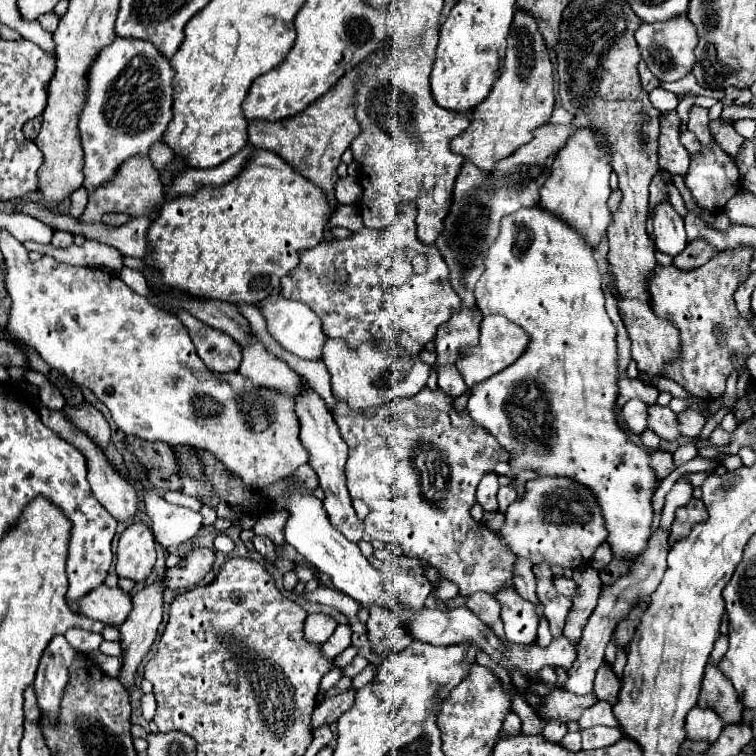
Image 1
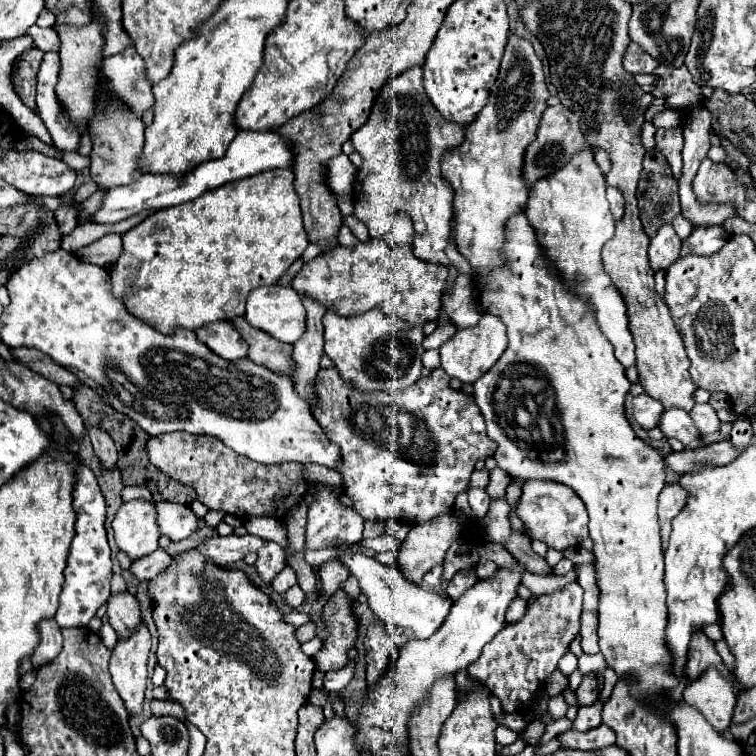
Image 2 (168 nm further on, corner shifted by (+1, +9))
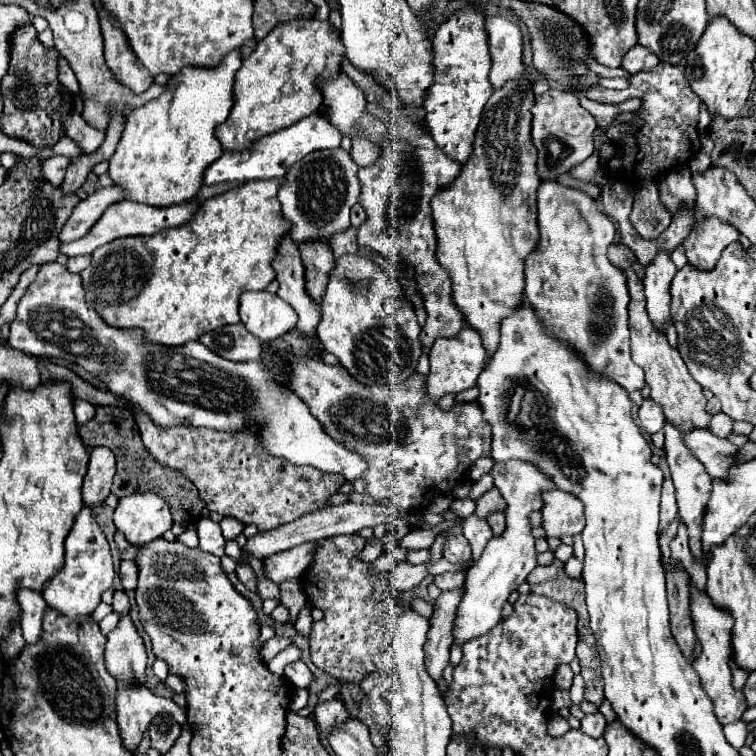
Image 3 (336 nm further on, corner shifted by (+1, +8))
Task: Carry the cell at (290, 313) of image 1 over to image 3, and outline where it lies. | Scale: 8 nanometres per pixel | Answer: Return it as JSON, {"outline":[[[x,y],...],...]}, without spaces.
{"outline":[[[244,292],[240,296],[240,318],[248,332],[258,336],[262,342],[282,338],[296,326],[296,312],[278,294]]]}

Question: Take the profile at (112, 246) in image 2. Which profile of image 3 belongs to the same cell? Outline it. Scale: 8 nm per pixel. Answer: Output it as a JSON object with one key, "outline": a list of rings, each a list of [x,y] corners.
{"outline":[[[76,256],[76,258],[68,258],[66,268],[70,272],[82,272],[88,264],[90,264],[90,256]]]}

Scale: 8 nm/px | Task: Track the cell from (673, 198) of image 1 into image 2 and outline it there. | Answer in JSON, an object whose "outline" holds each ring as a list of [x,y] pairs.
{"outline":[[[678,214],[674,218],[672,225],[678,236],[681,238],[682,242],[686,240],[686,238],[690,235],[690,233],[693,230],[692,224],[681,214]]]}

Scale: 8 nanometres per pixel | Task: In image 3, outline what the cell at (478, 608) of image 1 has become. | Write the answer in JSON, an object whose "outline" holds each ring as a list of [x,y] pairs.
{"outline":[[[448,572],[448,574],[434,576],[434,584],[440,590],[456,590],[464,584],[464,578],[466,578],[466,572]]]}

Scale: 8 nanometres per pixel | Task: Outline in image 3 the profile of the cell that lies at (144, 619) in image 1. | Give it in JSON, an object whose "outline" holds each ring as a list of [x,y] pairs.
{"outline":[[[118,686],[116,694],[116,722],[120,730],[120,738],[130,754],[136,754],[138,744],[142,742],[150,720],[158,712],[168,712],[174,716],[180,726],[184,724],[186,710],[176,706],[170,698],[160,698],[146,688],[140,686]]]}

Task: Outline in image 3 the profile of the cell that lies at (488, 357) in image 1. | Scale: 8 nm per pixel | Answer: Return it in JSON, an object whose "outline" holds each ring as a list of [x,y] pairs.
{"outline":[[[464,326],[452,338],[438,338],[428,358],[430,358],[430,374],[426,376],[426,400],[432,404],[438,404],[438,400],[446,394],[458,394],[462,390],[472,388],[488,362],[488,354],[482,346],[478,332],[468,326]]]}

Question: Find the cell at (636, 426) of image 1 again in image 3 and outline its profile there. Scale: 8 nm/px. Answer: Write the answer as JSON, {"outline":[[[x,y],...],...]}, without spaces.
{"outline":[[[650,398],[644,400],[644,404],[640,406],[638,410],[638,418],[642,422],[642,428],[648,432],[648,434],[656,434],[658,430],[662,430],[666,418],[664,418],[664,412],[660,410],[660,406],[656,402],[652,402]]]}

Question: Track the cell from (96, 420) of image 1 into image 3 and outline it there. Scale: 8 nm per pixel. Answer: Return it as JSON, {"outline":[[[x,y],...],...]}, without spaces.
{"outline":[[[102,446],[92,448],[88,472],[84,476],[84,486],[82,486],[82,498],[86,506],[90,508],[100,506],[108,498],[114,472],[116,472],[116,462],[112,450]]]}

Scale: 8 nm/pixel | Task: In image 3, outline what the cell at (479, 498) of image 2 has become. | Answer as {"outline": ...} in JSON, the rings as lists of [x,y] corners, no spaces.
{"outline":[[[454,498],[452,500],[452,512],[460,518],[470,516],[474,510],[476,510],[476,504],[470,498]]]}

